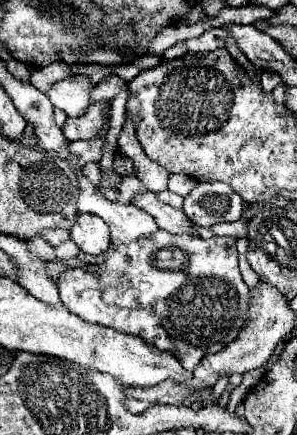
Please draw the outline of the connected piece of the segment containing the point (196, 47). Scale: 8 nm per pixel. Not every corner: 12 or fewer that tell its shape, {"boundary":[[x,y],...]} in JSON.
{"boundary":[[207,29],[201,37],[187,41],[189,53],[225,47],[227,31]]}

